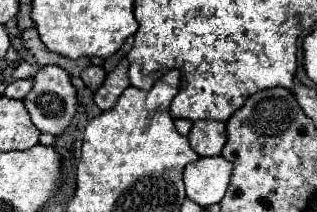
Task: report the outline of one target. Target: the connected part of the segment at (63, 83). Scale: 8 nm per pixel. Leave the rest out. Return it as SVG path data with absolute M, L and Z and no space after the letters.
M46 66L32 76L32 82L34 82L34 88L24 98L24 106L30 112L34 126L38 130L50 132L50 134L64 132L64 128L70 124L70 120L76 112L76 88L70 82L70 74L66 74L58 66Z

